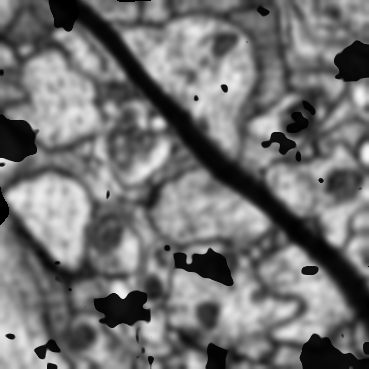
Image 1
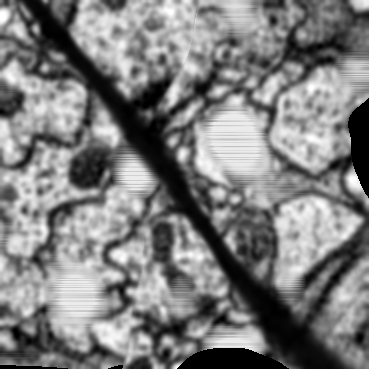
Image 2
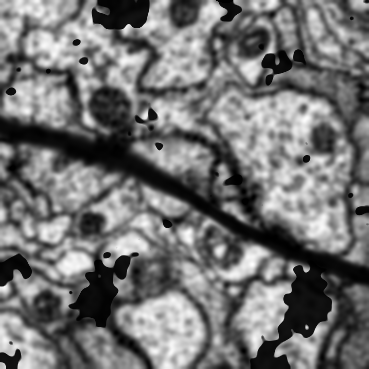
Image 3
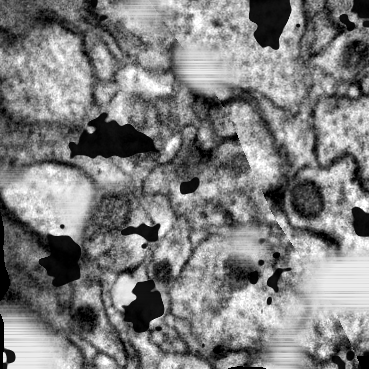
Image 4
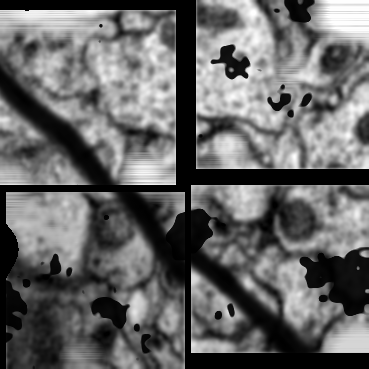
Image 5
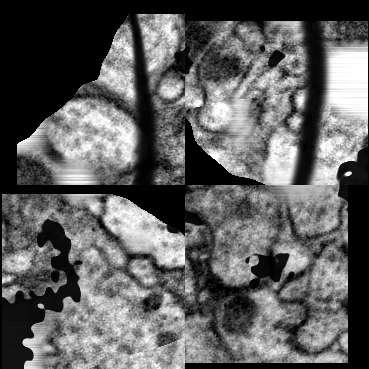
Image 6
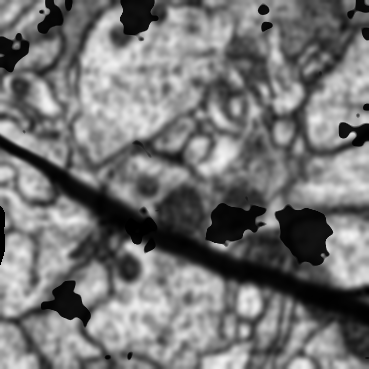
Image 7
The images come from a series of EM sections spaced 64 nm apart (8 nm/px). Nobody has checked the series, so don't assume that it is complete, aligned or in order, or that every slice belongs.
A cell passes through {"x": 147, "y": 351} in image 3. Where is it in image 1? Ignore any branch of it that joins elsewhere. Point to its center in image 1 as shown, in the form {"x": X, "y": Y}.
{"x": 57, "y": 211}

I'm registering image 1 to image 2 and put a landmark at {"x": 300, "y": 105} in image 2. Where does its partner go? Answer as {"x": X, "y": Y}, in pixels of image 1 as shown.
{"x": 69, "y": 83}

